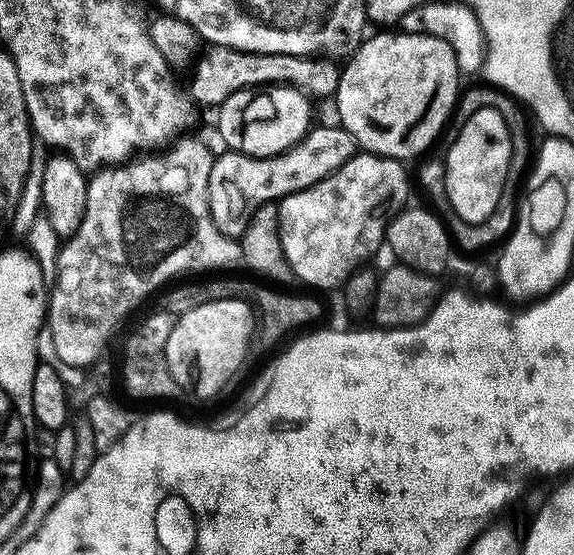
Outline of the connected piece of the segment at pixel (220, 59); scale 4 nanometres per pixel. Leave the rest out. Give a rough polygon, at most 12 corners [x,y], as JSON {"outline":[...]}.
{"outline":[[211,45],[190,100],[218,107],[237,91],[289,85],[330,98],[329,59]]}

